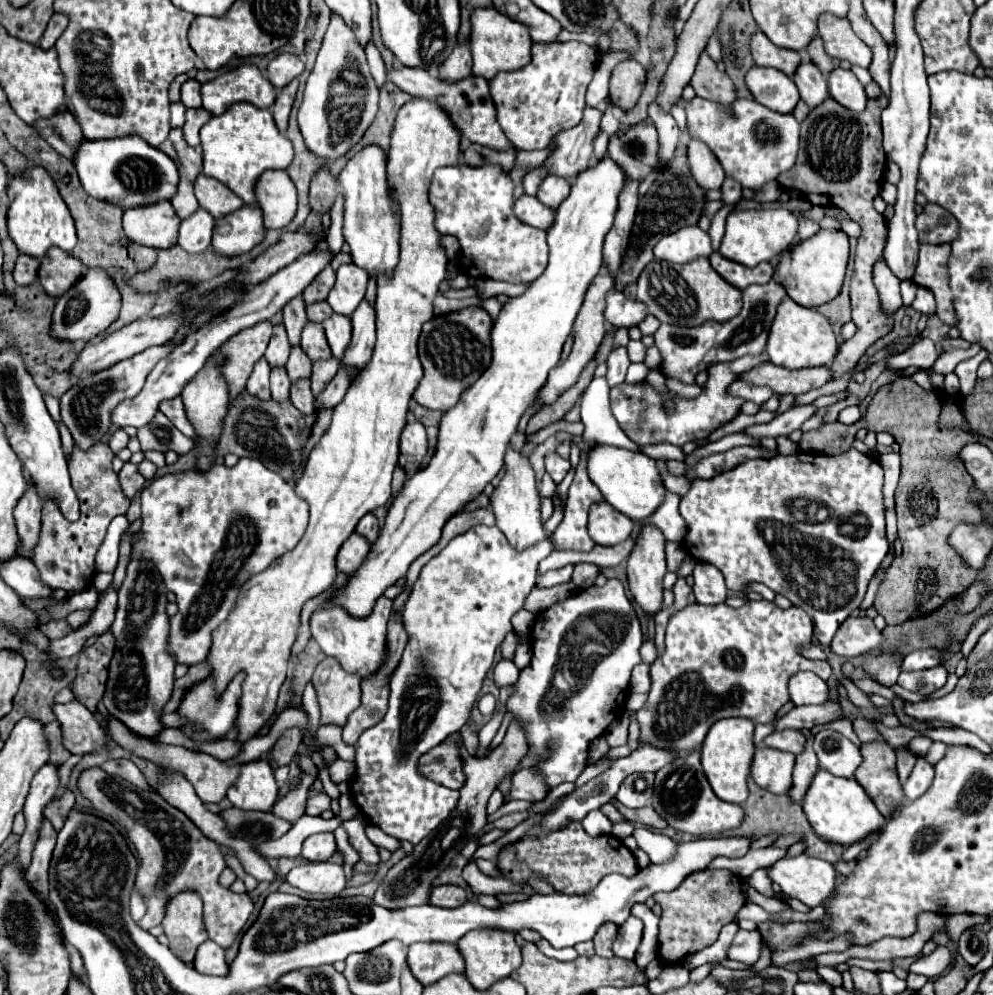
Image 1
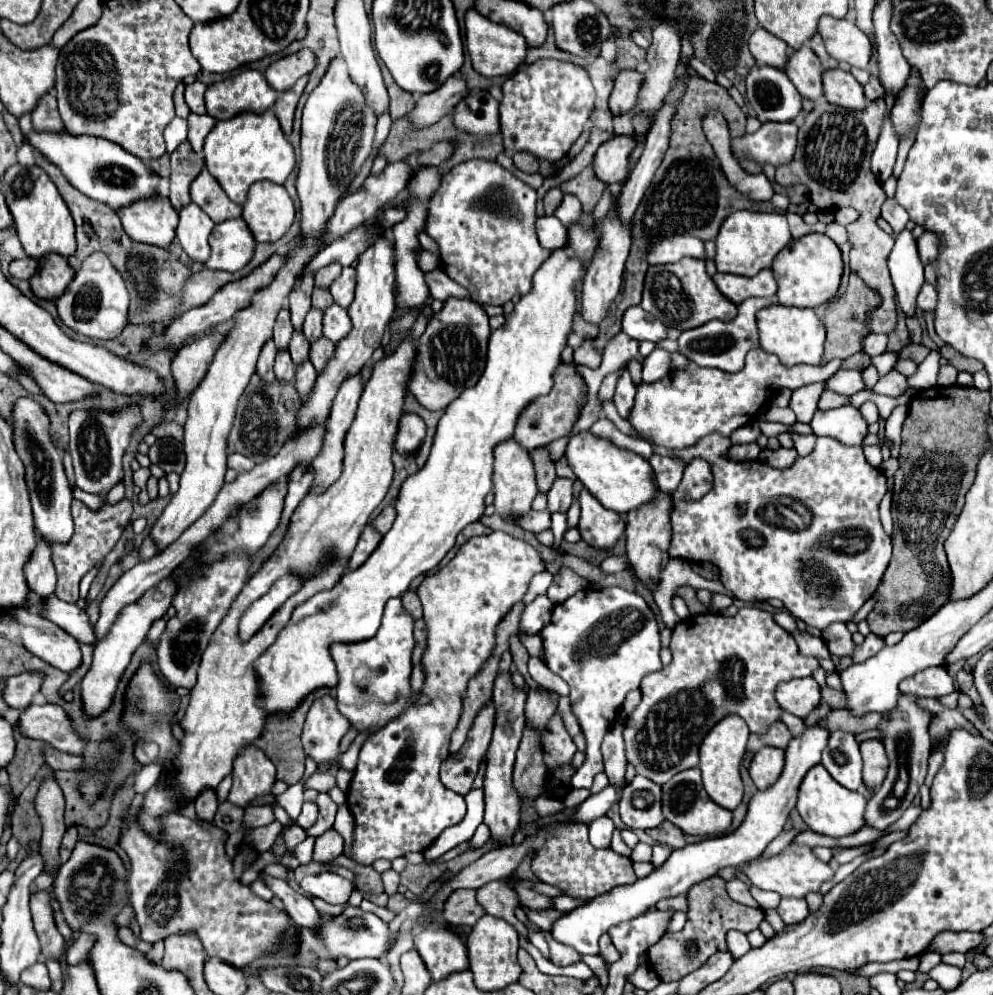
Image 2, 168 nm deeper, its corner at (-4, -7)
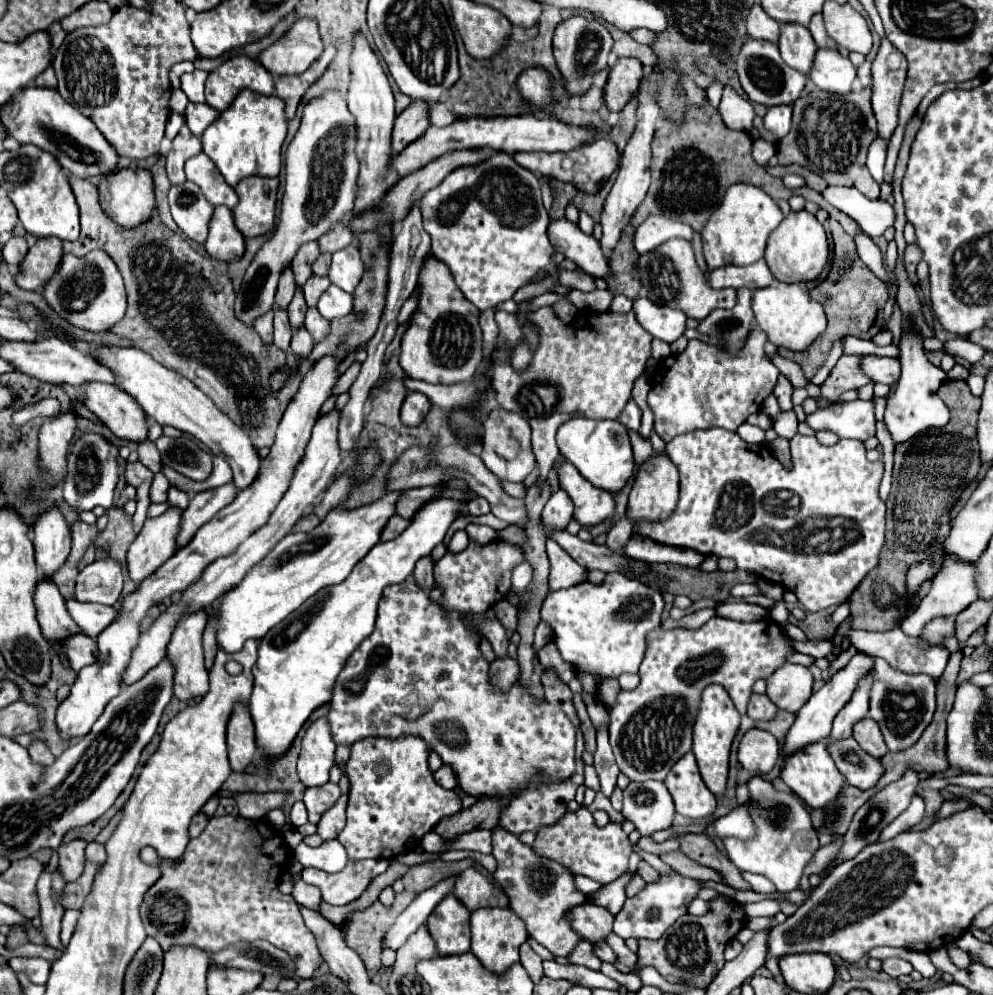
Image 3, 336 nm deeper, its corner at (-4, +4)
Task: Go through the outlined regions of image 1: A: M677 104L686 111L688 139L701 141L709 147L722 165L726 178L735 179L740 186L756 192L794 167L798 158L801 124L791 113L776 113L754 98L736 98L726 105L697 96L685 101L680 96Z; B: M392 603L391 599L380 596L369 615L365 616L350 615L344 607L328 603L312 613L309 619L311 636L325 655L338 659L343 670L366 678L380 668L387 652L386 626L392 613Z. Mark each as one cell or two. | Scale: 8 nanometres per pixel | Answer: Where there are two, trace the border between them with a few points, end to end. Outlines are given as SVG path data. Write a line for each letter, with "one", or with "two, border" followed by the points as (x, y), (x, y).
A: one
B: one

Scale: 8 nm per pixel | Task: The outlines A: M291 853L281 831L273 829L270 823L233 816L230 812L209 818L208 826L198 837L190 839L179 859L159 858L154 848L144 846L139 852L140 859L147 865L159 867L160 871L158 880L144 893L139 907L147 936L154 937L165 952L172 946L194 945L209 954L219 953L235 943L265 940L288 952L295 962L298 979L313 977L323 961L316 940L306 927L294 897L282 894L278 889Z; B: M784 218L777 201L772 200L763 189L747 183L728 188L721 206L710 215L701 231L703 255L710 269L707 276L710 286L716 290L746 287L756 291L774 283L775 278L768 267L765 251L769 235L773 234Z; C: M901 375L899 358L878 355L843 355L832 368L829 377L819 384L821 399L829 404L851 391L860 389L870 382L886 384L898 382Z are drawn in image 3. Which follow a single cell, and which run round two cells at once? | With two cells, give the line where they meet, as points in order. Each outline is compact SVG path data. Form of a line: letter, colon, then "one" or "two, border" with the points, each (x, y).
A: one
B: two, border (764, 258), (759, 258), (751, 264), (726, 264), (710, 270)
C: two, border (860, 357), (858, 359), (858, 368), (871, 381)

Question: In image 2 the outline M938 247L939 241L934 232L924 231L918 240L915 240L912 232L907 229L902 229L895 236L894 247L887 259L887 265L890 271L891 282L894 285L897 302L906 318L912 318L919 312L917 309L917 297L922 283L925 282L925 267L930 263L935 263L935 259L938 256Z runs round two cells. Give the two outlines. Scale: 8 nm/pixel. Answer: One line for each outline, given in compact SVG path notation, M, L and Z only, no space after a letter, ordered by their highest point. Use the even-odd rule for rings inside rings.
M902 229L895 236L895 243L887 259L896 299L906 318L918 314L917 297L925 282L925 267L918 256L917 240L912 232Z
M924 231L917 240L918 256L922 261L922 267L935 263L938 256L939 241L934 232Z

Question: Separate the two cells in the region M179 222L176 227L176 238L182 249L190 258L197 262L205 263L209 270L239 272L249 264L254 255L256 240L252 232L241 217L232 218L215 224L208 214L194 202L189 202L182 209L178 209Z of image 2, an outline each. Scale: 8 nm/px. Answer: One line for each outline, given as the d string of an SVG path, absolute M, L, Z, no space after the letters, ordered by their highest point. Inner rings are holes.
M192 201L177 212L179 222L175 237L187 256L197 262L206 263L206 259L210 257L209 237L215 222Z
M241 217L215 224L210 237L210 257L205 267L209 270L239 272L254 255L256 240Z

